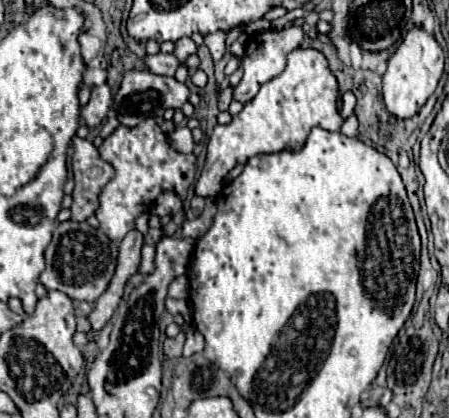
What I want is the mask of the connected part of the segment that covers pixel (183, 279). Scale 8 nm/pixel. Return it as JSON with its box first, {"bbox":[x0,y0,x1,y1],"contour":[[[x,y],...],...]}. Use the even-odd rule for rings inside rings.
{"bbox":[169,276,189,298],"contour":[[[179,276],[169,286],[169,298],[187,298],[189,296],[189,280],[187,276]]]}

